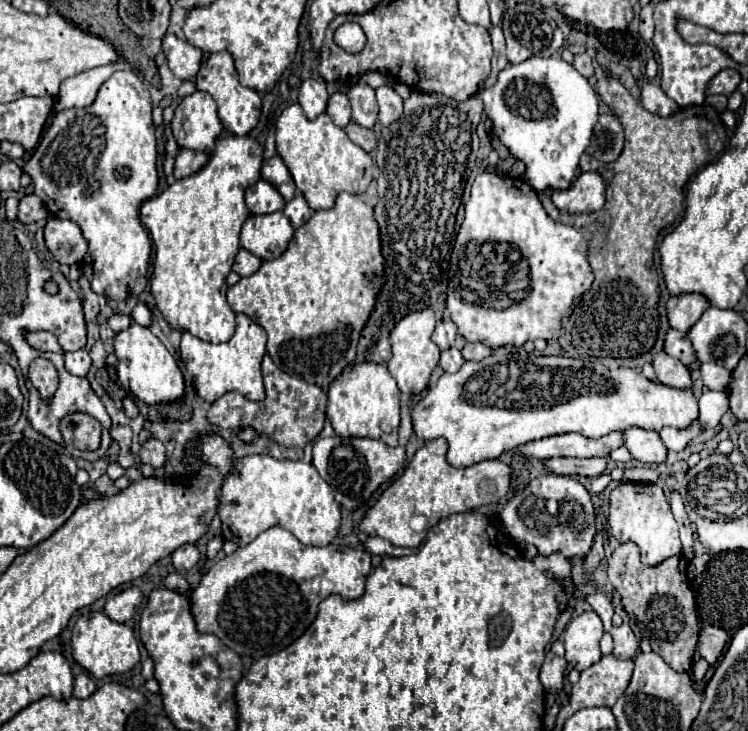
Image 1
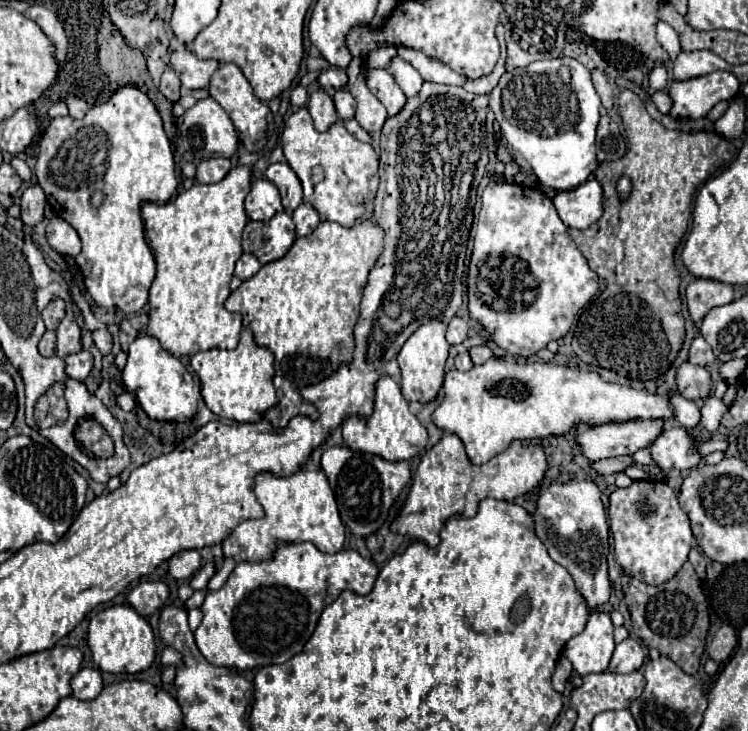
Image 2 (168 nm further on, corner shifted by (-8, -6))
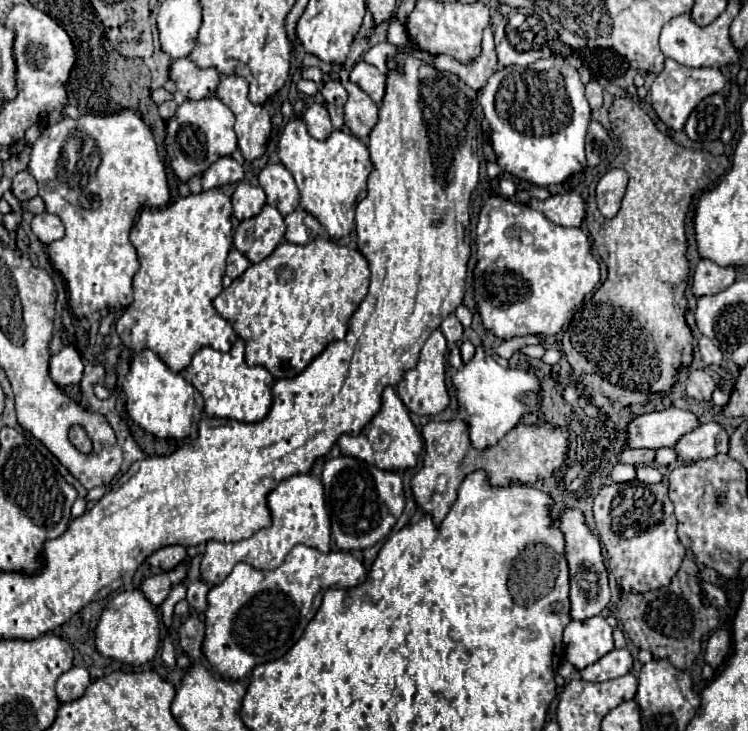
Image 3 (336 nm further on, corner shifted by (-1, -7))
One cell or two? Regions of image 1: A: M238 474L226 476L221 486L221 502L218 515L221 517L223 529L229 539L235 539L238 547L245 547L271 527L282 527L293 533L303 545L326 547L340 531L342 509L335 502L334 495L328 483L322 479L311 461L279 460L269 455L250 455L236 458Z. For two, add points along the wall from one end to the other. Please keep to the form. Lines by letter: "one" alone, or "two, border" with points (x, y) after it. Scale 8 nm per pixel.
A: one

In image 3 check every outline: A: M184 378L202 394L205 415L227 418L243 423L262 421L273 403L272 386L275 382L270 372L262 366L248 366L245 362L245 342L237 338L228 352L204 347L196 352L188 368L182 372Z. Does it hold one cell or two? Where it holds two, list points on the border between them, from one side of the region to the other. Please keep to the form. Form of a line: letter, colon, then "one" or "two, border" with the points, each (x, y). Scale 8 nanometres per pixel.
A: one

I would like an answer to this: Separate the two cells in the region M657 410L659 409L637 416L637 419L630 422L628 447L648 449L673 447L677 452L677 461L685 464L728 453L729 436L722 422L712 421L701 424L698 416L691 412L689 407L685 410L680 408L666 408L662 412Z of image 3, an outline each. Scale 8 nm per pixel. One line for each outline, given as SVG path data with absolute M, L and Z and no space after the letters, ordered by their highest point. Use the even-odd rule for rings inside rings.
M689 407L685 410L680 408L666 408L662 412L657 412L659 409L650 411L650 413L644 413L641 416L637 416L637 419L632 420L629 424L629 444L630 448L648 448L648 449L660 449L662 447L673 447L685 434L693 432L700 426L700 420L698 416L691 412Z
M722 422L700 423L693 432L685 434L673 446L677 452L677 461L685 464L713 458L717 454L727 454L729 451L729 436Z

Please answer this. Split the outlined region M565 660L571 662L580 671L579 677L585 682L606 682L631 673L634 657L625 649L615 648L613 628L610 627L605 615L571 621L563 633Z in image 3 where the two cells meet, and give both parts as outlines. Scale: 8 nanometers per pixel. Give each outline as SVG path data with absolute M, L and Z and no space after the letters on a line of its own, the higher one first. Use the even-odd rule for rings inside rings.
M605 615L571 621L564 629L563 645L565 660L571 662L577 670L582 670L614 650L613 628Z
M617 649L605 654L598 662L582 668L579 677L585 682L606 682L631 673L634 657L625 649Z

